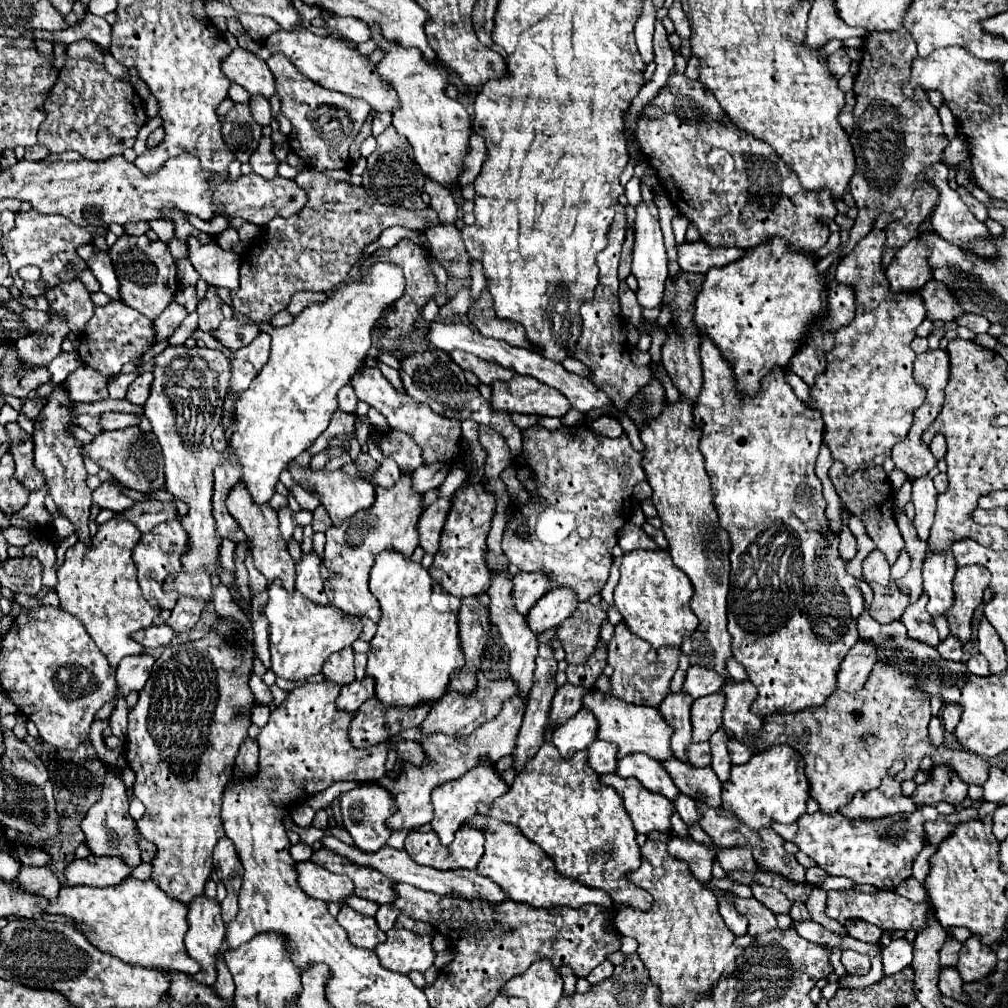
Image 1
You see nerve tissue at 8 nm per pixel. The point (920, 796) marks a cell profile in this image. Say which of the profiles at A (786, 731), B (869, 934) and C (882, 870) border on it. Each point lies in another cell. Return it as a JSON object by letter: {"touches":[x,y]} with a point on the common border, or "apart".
{"A":{"touches":[954,770]},"B":"apart","C":{"touches":[925,804]}}

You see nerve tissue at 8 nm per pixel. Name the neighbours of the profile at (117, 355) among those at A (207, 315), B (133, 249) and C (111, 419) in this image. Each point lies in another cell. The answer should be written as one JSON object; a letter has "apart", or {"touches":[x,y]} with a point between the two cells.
{"A":"apart","B":{"touches":[135,309]},"C":"apart"}

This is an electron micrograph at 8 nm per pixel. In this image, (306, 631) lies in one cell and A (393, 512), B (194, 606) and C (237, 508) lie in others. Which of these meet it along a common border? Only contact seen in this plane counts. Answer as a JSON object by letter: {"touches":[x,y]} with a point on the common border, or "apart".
{"A":{"touches":[336,608]},"B":"apart","C":{"touches":[283,588]}}

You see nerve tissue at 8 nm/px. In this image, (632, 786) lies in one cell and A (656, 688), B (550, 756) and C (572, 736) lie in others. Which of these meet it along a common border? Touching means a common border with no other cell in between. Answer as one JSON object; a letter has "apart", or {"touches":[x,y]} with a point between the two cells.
{"A":"apart","B":{"touches":[621,803]},"C":"apart"}

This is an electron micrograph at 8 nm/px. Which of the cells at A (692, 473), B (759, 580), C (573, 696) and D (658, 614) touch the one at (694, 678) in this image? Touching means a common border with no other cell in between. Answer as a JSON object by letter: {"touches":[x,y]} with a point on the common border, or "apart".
{"A":{"touches":[709,670]},"B":"apart","C":"apart","D":"apart"}

